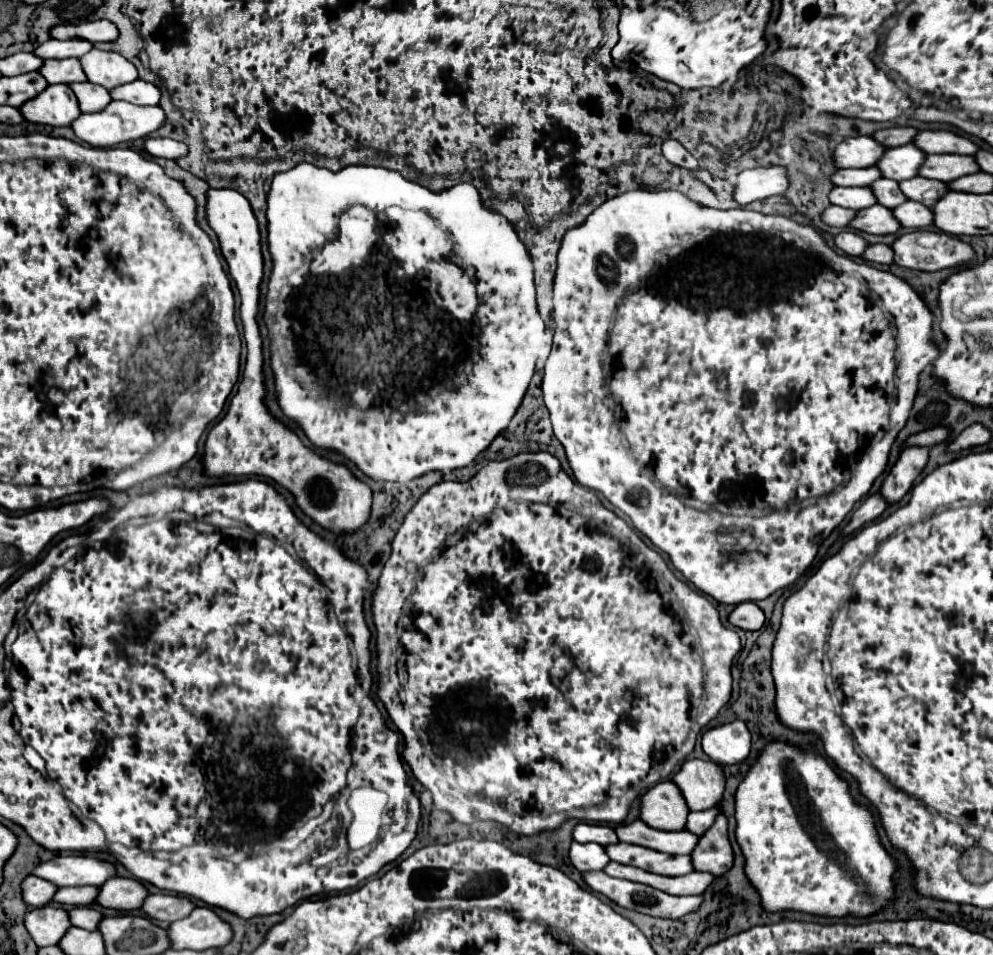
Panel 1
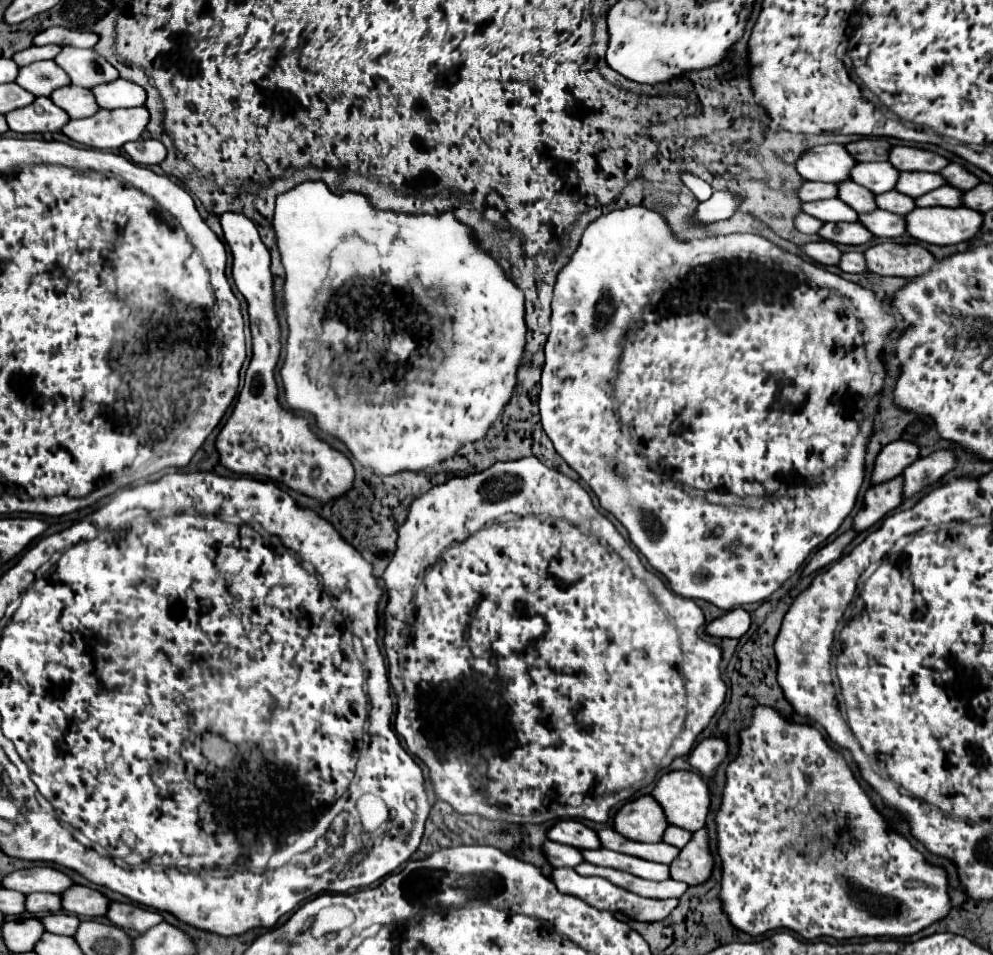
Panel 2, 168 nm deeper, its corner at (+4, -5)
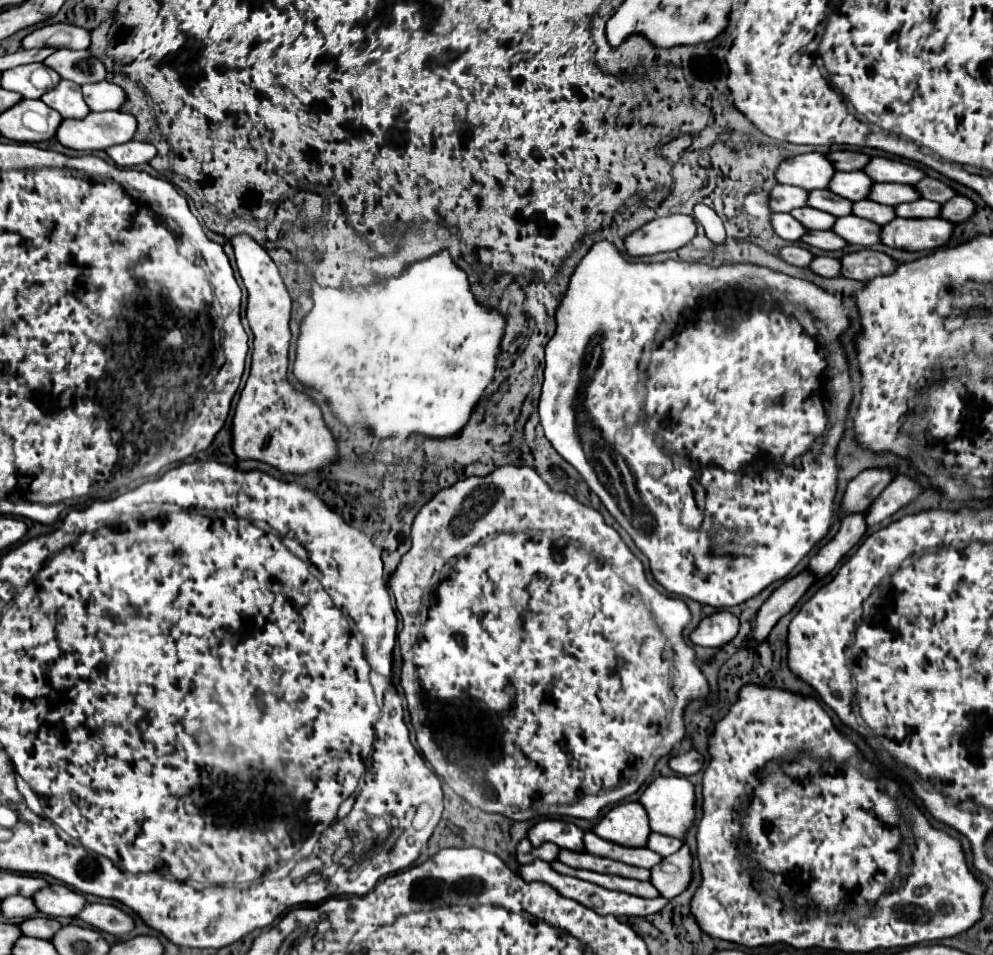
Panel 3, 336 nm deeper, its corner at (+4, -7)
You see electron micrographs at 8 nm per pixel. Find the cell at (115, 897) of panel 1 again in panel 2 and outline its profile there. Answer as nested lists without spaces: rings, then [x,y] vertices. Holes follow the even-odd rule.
[[[73,885],[69,887],[69,891],[61,893],[61,907],[63,911],[73,915],[99,917],[99,915],[105,915],[109,907],[109,899],[91,887]]]

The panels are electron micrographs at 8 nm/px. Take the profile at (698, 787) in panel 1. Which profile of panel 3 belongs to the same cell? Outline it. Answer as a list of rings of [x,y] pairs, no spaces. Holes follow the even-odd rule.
[[[657,777],[639,797],[639,803],[649,813],[651,829],[677,839],[685,839],[685,833],[695,823],[695,801],[695,785],[685,777]]]

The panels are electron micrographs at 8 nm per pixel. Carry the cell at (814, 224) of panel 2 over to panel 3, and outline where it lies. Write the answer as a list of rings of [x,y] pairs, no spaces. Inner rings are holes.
[[[773,213],[771,221],[777,235],[781,235],[787,241],[799,241],[807,231],[799,221],[793,221],[793,215],[789,213]]]

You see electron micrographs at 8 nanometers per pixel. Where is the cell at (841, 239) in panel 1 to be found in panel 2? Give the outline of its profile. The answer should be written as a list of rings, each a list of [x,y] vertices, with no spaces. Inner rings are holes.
[[[829,241],[805,243],[801,251],[803,251],[805,257],[809,257],[811,261],[821,263],[821,265],[837,265],[837,261],[841,257],[841,251],[833,243],[829,243]]]

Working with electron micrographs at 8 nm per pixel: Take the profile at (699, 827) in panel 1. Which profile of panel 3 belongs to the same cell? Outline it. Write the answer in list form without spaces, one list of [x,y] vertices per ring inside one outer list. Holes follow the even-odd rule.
[[[651,833],[649,835],[649,843],[647,847],[661,853],[661,857],[667,857],[667,855],[673,855],[675,851],[679,851],[683,845],[681,839],[675,839],[675,837],[669,837],[669,835],[661,835],[661,833]]]

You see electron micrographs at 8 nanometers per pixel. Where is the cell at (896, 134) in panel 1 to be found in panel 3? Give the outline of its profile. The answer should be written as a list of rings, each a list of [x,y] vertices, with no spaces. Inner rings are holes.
[[[833,151],[827,155],[829,161],[833,161],[837,171],[857,171],[857,169],[865,169],[865,165],[871,161],[871,157],[867,153],[861,151]]]

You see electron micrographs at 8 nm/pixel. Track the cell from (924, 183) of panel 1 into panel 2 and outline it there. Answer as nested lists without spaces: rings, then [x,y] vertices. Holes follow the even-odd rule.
[[[887,191],[887,193],[877,195],[877,207],[905,217],[909,211],[915,209],[915,199],[903,195],[899,191]]]

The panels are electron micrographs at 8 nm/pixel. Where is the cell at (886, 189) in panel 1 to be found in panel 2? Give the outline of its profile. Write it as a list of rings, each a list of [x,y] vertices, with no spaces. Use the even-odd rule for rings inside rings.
[[[845,181],[837,185],[837,199],[845,201],[845,205],[853,207],[857,213],[867,213],[877,209],[875,195],[853,181]]]

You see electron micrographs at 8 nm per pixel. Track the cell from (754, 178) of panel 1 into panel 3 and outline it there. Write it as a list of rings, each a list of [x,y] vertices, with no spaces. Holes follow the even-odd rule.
[[[693,215],[659,217],[631,233],[625,239],[627,253],[633,257],[653,255],[659,251],[675,251],[687,245],[697,235],[697,221]]]

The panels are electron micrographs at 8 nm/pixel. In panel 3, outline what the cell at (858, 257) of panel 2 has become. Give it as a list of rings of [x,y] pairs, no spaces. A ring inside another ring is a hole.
[[[817,257],[813,259],[811,269],[823,277],[837,277],[841,275],[841,261],[833,257]]]

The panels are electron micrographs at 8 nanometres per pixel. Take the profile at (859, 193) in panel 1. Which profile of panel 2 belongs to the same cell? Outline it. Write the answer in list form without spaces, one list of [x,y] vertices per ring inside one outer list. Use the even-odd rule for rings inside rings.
[[[823,199],[823,201],[803,203],[801,211],[819,219],[819,221],[825,221],[825,223],[839,223],[839,221],[853,223],[853,221],[857,221],[857,213],[839,199]]]

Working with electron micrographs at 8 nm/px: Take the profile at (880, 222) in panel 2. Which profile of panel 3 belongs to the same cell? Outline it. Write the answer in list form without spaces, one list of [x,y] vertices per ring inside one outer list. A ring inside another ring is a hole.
[[[847,215],[847,217],[839,217],[837,225],[833,225],[833,231],[839,233],[841,237],[845,237],[845,241],[853,243],[853,245],[875,245],[881,243],[881,225],[857,217],[857,215]]]

